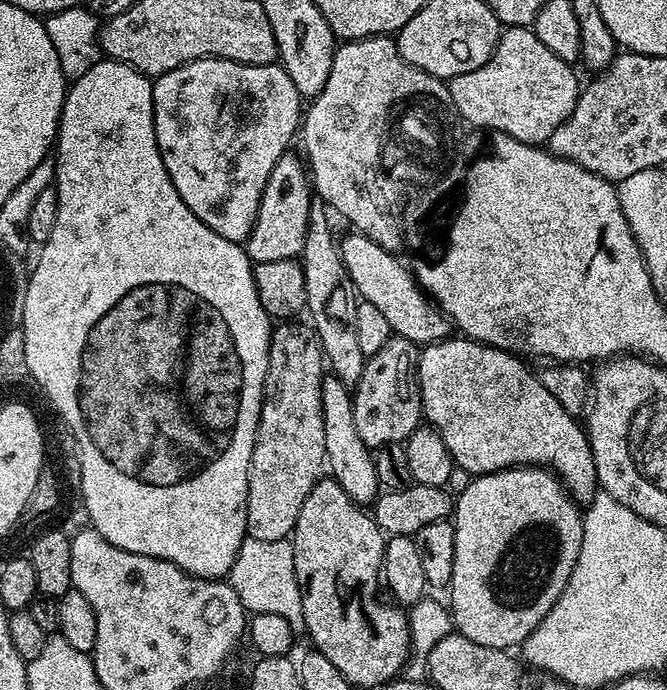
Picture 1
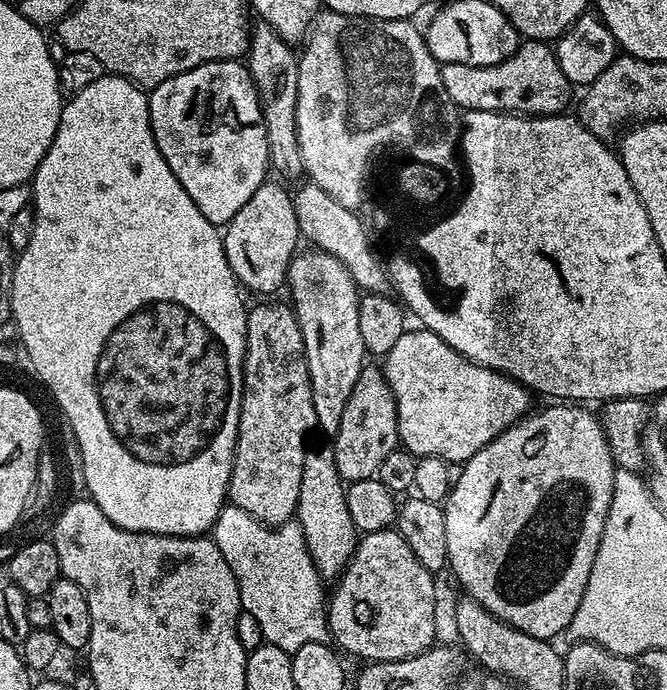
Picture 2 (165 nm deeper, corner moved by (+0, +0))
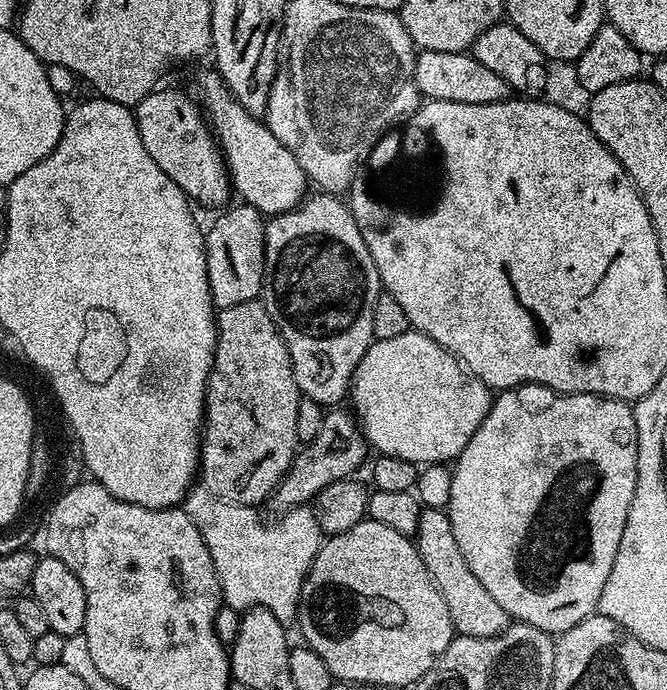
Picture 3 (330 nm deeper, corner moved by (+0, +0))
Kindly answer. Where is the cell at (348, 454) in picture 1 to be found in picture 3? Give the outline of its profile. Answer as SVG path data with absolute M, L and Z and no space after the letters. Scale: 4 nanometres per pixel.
M323 190L315 193L317 196L309 195L300 201L296 208L289 212L283 212L280 216L273 216L264 226L264 286L262 289L262 303L270 314L270 318L278 326L286 346L290 350L290 358L294 366L294 378L298 382L301 393L307 399L318 402L325 406L336 406L340 399L349 395L352 386L352 377L356 375L358 362L366 354L366 350L373 342L372 331L374 330L374 302L378 302L382 285L378 266L374 266L374 258L370 258L370 250L362 238L360 228L354 222L352 212L348 209L347 203L339 195Z

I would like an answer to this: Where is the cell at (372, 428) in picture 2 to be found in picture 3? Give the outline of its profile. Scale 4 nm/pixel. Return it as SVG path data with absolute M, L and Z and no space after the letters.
M340 410L325 411L322 430L310 443L303 445L292 459L288 473L280 480L280 485L270 497L270 504L283 514L289 508L307 505L316 499L323 488L330 486L330 482L346 480L357 475L356 471L369 459L370 445L364 438L364 433L358 423L357 417L351 411L336 412Z

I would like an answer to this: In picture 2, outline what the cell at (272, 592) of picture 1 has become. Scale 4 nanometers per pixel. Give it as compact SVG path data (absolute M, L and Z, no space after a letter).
M228 502L218 514L210 536L216 541L218 550L222 550L222 558L226 558L226 566L234 570L241 609L250 613L258 621L267 643L291 654L297 652L301 646L306 646L306 642L327 644L332 640L332 631L328 629L326 588L324 592L326 584L319 570L314 566L314 558L310 556L310 550L306 546L306 538L299 520L293 518L287 520L285 524L275 526L263 524L258 522L258 518L246 514L246 510Z

